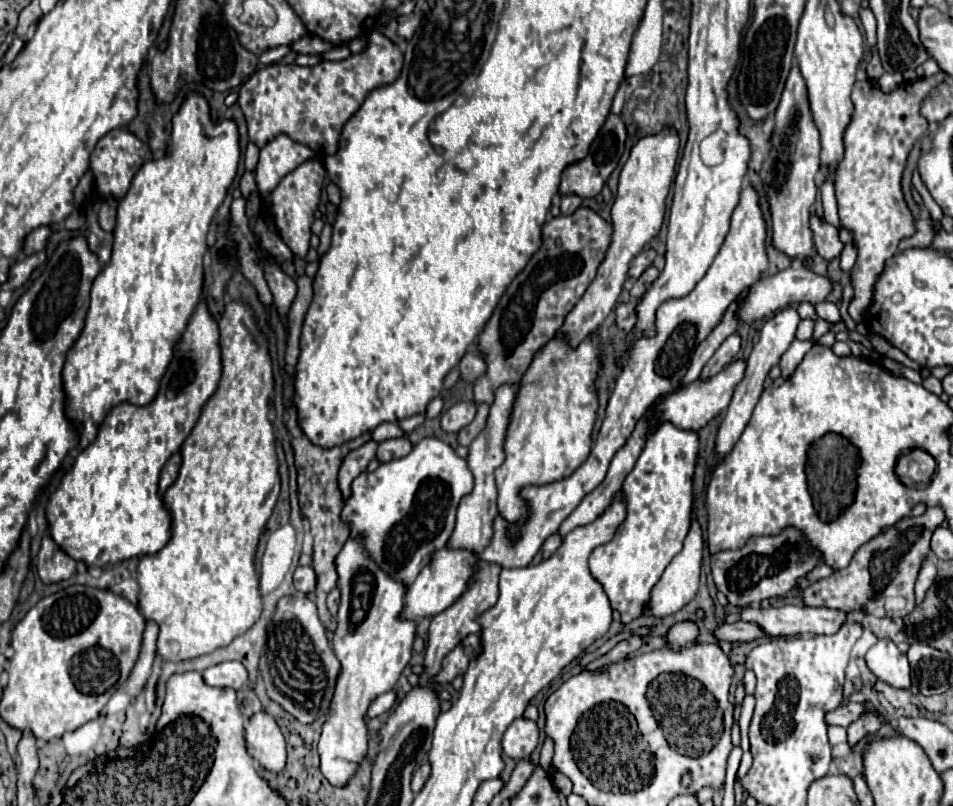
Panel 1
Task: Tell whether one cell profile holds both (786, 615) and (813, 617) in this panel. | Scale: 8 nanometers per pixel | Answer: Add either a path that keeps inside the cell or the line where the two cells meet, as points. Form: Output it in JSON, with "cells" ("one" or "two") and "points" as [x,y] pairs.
{"cells":"one","points":[[800,615]]}

